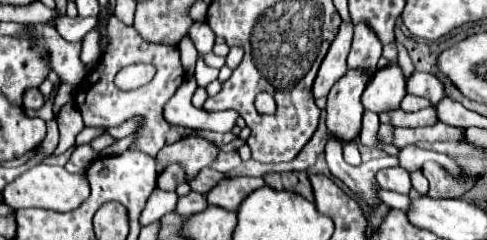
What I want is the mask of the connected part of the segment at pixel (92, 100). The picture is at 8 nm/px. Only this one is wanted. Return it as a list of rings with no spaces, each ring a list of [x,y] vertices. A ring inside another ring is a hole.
[[[110,16],[108,24],[106,24],[106,38],[108,38],[108,46],[106,46],[106,54],[102,56],[102,62],[98,62],[98,70],[90,70],[90,74],[86,74],[86,78],[76,86],[78,92],[76,92],[74,100],[82,112],[84,124],[92,126],[92,128],[120,126],[122,122],[126,122],[134,116],[144,118],[144,124],[138,126],[138,132],[136,132],[138,136],[130,144],[128,150],[140,150],[154,158],[162,146],[174,144],[194,132],[192,128],[182,128],[182,126],[164,122],[164,104],[174,96],[174,92],[180,88],[180,84],[184,80],[184,68],[180,64],[178,46],[142,42],[140,34],[134,28],[124,26],[116,16]],[[135,62],[156,66],[156,76],[152,78],[152,82],[148,82],[146,86],[142,86],[138,90],[130,90],[130,92],[118,90],[114,86],[116,73]]]

